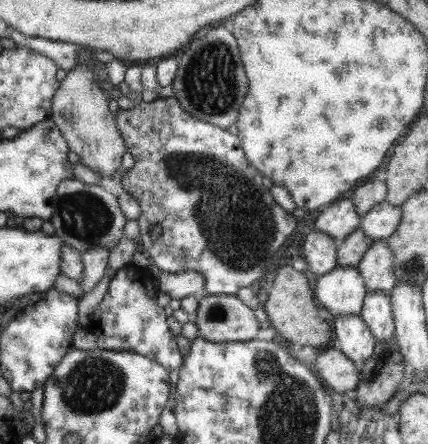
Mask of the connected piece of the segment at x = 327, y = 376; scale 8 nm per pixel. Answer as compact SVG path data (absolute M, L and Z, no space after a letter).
M337 347L326 348L319 354L313 370L318 372L319 380L337 393L353 393L359 382L359 370Z

